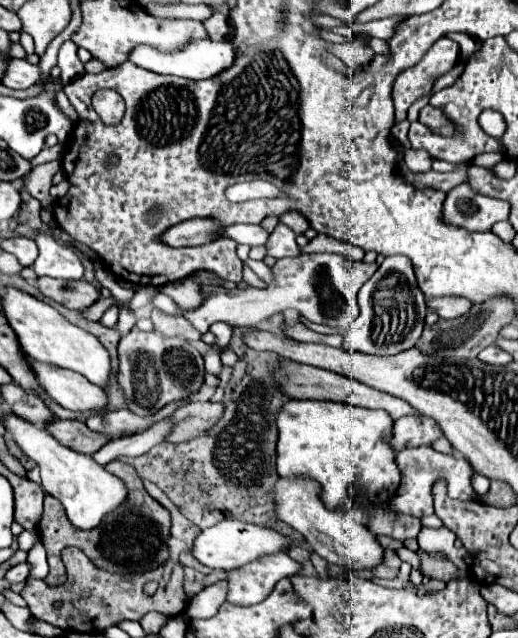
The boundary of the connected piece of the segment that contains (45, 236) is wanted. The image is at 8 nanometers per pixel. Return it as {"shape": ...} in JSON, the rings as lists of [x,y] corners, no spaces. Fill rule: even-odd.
{"shape":[[[39,233],[35,239],[39,257],[33,263],[37,277],[59,277],[59,279],[81,279],[83,265],[71,247],[61,245],[51,233]]]}

